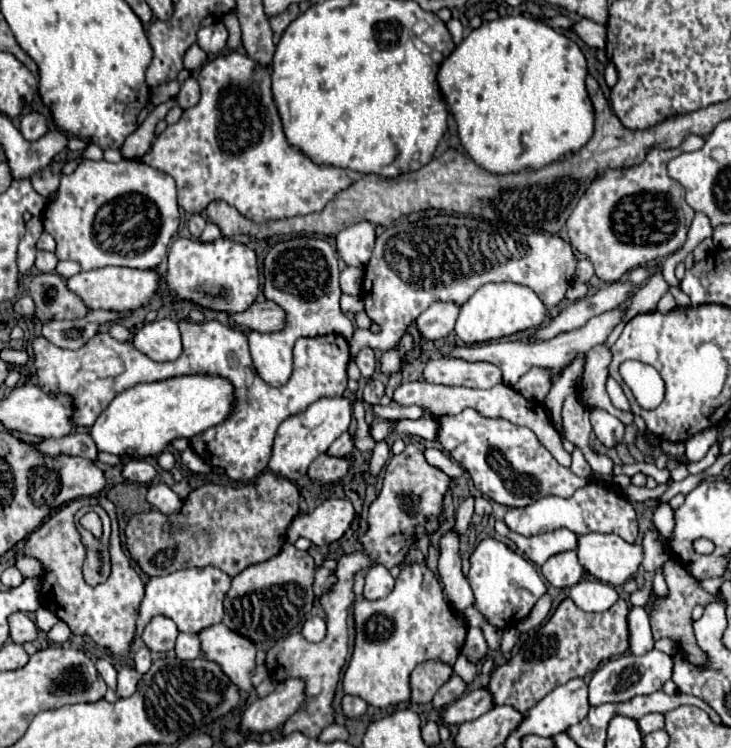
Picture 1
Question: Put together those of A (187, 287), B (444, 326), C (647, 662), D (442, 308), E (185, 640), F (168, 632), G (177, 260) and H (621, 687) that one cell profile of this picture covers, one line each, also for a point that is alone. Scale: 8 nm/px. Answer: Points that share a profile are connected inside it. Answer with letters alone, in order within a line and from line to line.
A G
B D
C H
E
F

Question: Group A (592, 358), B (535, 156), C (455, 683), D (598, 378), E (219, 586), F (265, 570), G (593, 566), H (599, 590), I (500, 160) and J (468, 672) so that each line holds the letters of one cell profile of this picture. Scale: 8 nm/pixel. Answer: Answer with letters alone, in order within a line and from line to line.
A D
B I
C
E
F
G
H
J

